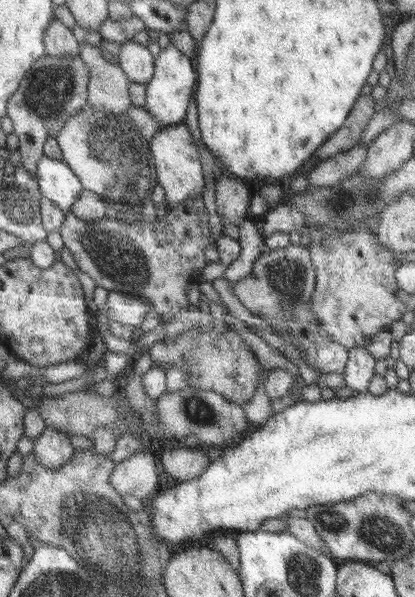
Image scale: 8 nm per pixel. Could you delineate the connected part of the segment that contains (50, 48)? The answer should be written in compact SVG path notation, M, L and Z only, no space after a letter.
M52 19L48 30L44 31L45 48L48 56L58 58L78 58L81 49L78 49L78 41L72 35L68 27L62 25L60 19Z

